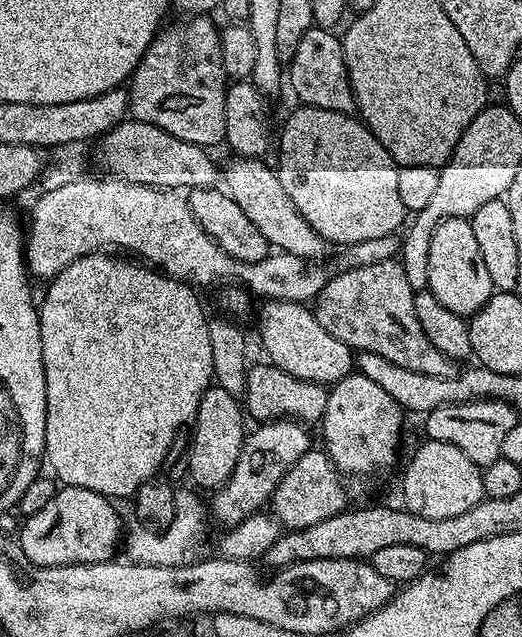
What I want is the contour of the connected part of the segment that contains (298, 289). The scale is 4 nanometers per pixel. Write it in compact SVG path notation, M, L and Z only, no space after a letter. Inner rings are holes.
M118 179L87 180L65 183L65 187L57 187L57 191L46 191L42 194L43 198L32 207L31 226L26 226L25 229L25 260L32 278L56 277L61 271L65 271L65 267L69 267L69 263L81 259L86 253L97 253L111 247L107 245L116 245L119 249L132 249L133 252L140 253L144 262L158 267L168 277L192 287L215 285L218 281L238 283L250 290L256 298L307 303L318 298L320 291L327 286L329 273L322 269L322 264L307 261L301 255L271 251L265 259L257 263L244 263L233 259L203 230L201 223L197 223L182 192L174 189L154 189L148 185Z

